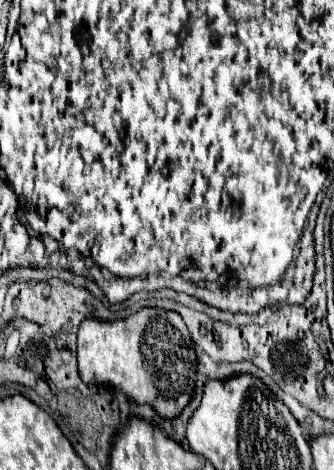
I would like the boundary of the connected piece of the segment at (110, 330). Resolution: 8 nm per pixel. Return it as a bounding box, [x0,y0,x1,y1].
[78,307,196,419]

